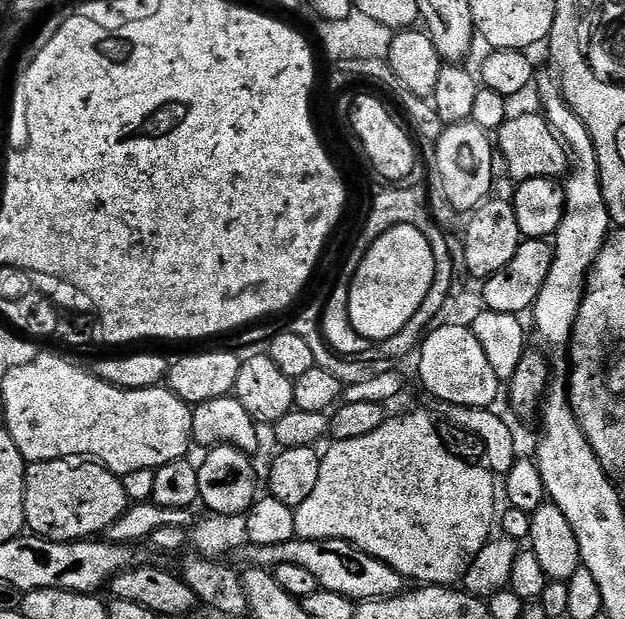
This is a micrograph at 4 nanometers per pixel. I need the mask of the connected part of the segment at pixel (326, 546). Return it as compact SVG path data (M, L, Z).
M295 537L280 545L251 546L248 552L250 552L251 561L258 567L274 567L277 563L287 563L290 567L303 567L312 578L318 579L317 586L321 590L340 593L345 599L353 599L355 601L384 599L399 594L404 587L402 576L391 570L386 563L379 562L378 559L374 559L371 555L364 553L354 544L345 543L342 539L300 539Z

